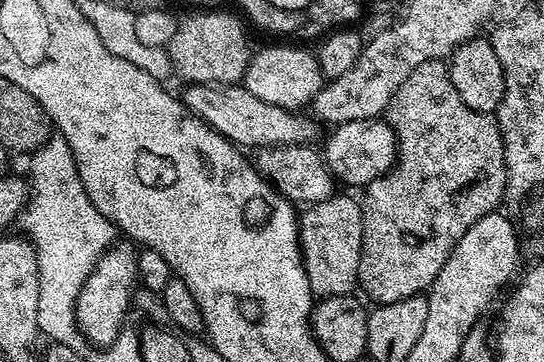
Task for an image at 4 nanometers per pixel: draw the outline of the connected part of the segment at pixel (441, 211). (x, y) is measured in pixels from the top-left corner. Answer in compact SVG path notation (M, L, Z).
M444 60L419 63L419 67L415 67L415 71L411 71L411 75L407 75L407 79L403 79L403 84L399 86L399 91L395 91L389 104L387 120L393 133L397 136L397 160L393 162L393 168L387 170L382 177L364 186L365 201L363 200L361 211L363 215L363 247L361 248L359 275L357 276L360 292L365 292L377 305L390 305L407 297L416 297L428 290L429 286L433 284L435 275L439 275L439 271L443 271L443 263L447 263L447 255L451 255L451 251L455 251L455 243L459 243L459 239L463 239L463 235L467 235L467 227L471 227L471 223L483 219L483 215L494 212L500 206L497 204L503 199L506 200L509 184L503 139L496 116L492 113L471 111L471 107L467 107L467 103L463 103L459 91L455 91L455 83L451 83L449 67Z

